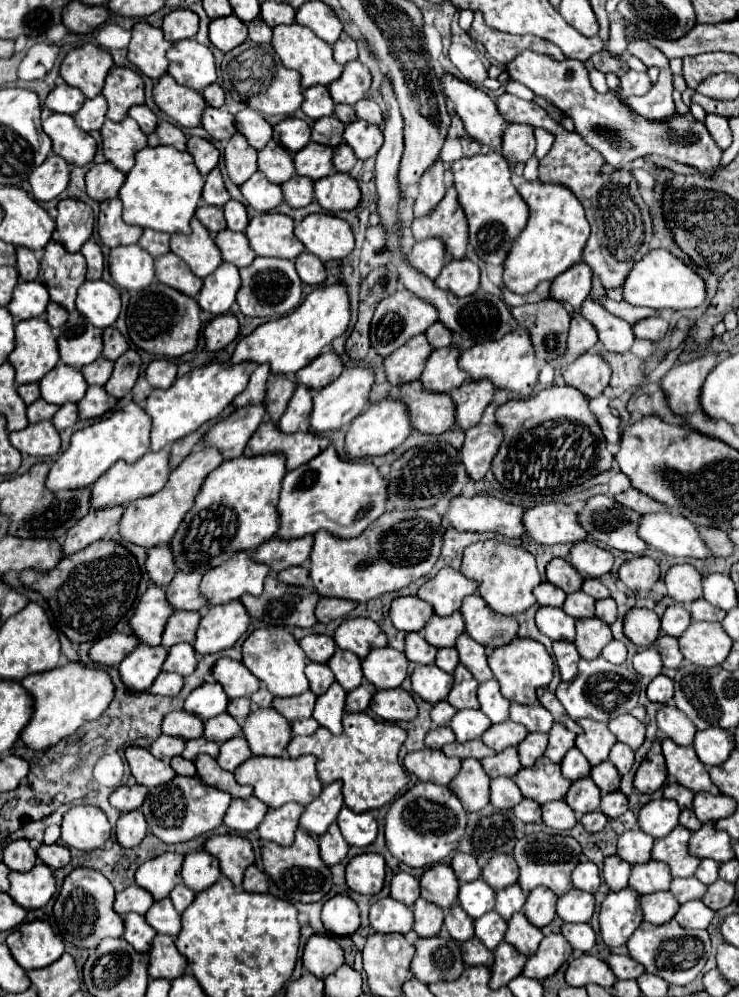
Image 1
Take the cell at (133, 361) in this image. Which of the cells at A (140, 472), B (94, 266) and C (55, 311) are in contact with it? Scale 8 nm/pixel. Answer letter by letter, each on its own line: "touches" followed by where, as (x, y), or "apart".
A: apart
B: apart
C: apart

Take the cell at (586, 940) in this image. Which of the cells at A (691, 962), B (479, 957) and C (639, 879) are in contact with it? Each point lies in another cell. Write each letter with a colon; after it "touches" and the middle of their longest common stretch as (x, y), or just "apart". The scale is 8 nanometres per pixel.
A: apart
B: apart
C: apart

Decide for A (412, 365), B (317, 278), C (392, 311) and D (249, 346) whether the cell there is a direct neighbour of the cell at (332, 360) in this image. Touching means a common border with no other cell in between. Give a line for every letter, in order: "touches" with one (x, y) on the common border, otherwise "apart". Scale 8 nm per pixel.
A: apart
B: apart
C: apart
D: touches (310, 361)

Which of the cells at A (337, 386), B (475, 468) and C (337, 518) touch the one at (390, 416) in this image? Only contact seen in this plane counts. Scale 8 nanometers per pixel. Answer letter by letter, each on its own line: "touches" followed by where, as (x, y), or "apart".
A: touches (357, 416)
B: apart
C: touches (360, 460)

